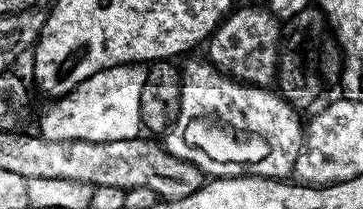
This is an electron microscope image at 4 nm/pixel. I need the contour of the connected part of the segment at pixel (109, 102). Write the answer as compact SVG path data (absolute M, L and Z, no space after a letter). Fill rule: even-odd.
M121 65L94 73L68 95L61 95L44 115L43 134L57 139L122 141L141 134L140 102L145 68L140 65Z

